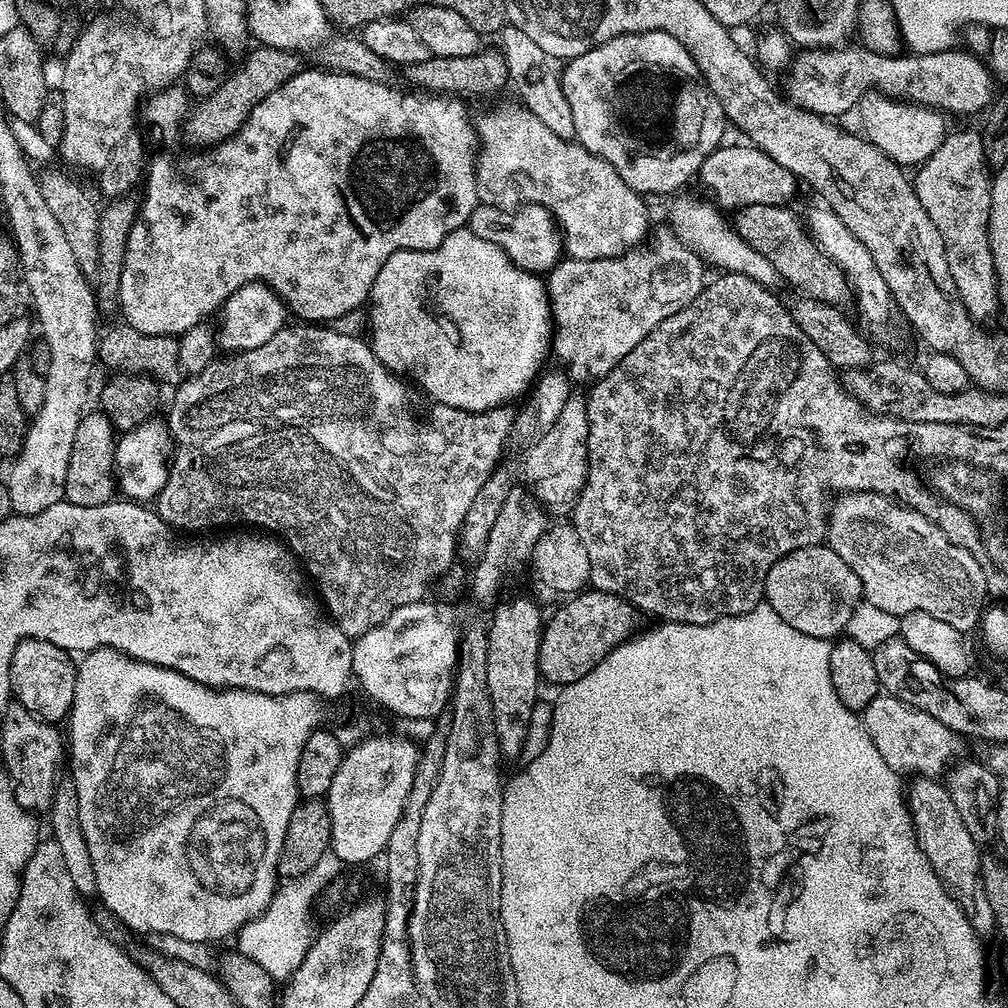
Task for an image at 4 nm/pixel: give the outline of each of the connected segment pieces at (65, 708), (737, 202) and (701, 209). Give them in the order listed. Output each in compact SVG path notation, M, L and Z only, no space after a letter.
M23 640L10 658L10 686L15 703L48 724L69 719L74 702L77 661L54 642Z
M728 144L714 149L702 162L698 173L698 180L704 183L704 188L709 197L721 209L739 210L746 206L759 204L787 205L788 199L796 192L798 181L786 166L778 166L774 158L770 158L761 148L744 144Z
M680 194L675 197L676 200L672 204L672 221L670 227L683 244L687 245L693 253L699 258L711 262L720 267L721 271L744 274L748 278L754 279L772 291L781 291L781 287L785 285L784 279L778 270L771 265L758 250L754 250L748 242L736 233L735 227L730 223L723 211L711 199L703 198L699 200L696 196L684 196Z

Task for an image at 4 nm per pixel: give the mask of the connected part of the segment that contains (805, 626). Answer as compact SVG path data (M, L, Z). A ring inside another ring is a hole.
M815 544L802 550L794 550L774 562L774 566L766 574L764 600L776 611L778 618L782 618L782 622L790 622L794 630L802 630L802 634L831 641L847 629L855 608L864 600L864 591L858 574L854 574L854 570L850 570L850 566L846 566L846 562L842 562L842 558L838 558L832 548Z

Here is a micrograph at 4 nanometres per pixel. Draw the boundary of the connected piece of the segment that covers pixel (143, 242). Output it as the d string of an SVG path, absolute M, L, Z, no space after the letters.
M312 66L312 69L301 70L296 75L286 81L282 86L278 86L278 90L274 90L274 94L270 94L266 98L262 98L262 102L258 102L258 106L254 106L250 110L250 114L246 118L246 122L236 131L228 140L222 141L220 144L214 144L205 147L203 150L196 150L193 156L184 156L180 161L168 161L164 156L153 155L146 164L146 184L148 180L148 189L144 192L144 200L148 204L152 204L156 200L156 208L141 203L136 213L136 221L130 230L129 242L126 246L125 264L122 270L121 284L119 286L118 307L122 315L123 323L134 326L134 330L142 330L142 334L158 334L159 336L181 337L184 332L189 331L191 327L201 323L206 316L212 311L219 309L224 301L230 299L234 294L234 290L238 290L242 286L246 286L250 282L260 280L263 284L269 284L275 290L276 295L284 301L289 313L300 322L311 322L316 326L324 326L329 322L335 322L338 318L342 318L342 314L350 314L351 312L363 309L366 301L372 295L372 287L374 286L374 278L378 278L378 270L382 270L382 262L386 262L386 258L390 258L390 254L394 254L398 250L430 250L434 246L438 246L452 232L456 232L459 228L465 227L471 221L472 211L477 206L476 196L476 165L478 155L478 137L477 125L474 123L473 117L468 117L468 108L463 104L463 99L449 98L444 94L417 94L412 92L399 92L396 88L387 88L387 83L371 80L370 78L358 78L349 72L334 72L325 70L320 66Z

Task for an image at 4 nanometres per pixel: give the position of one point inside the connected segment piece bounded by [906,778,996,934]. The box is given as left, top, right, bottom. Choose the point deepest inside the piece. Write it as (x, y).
(941, 835)

